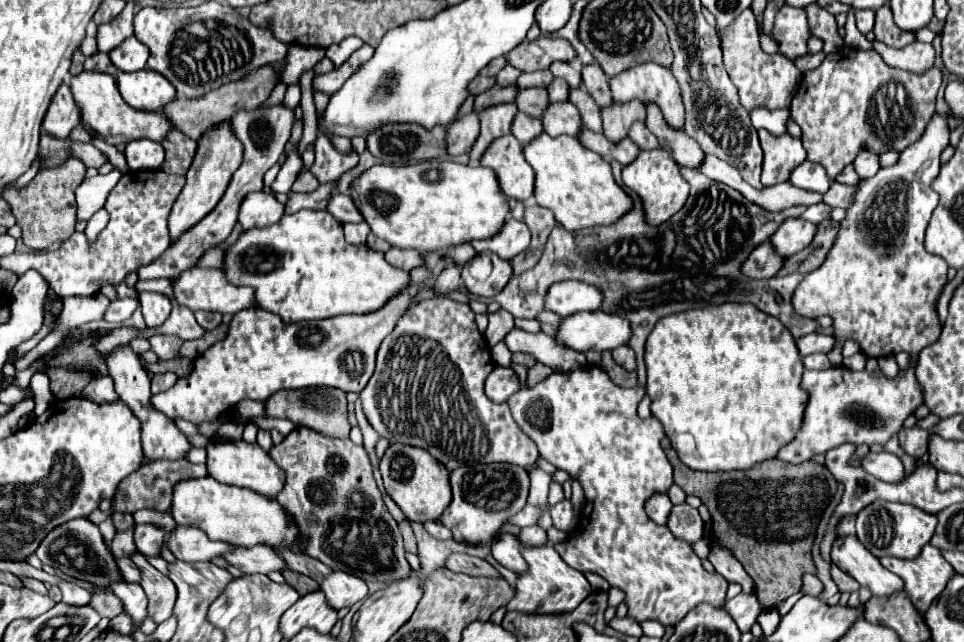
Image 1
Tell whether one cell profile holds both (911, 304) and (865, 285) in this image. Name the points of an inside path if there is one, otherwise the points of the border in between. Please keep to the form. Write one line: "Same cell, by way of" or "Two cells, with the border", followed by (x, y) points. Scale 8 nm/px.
Same cell, by way of (888, 283), (873, 277)

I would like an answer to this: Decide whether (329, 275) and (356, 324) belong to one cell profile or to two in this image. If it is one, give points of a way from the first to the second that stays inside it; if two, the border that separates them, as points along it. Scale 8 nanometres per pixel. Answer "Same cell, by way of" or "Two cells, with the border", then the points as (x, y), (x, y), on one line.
Two cells, with the border (293, 323), (328, 319), (329, 317), (344, 314), (372, 313), (373, 311), (380, 310), (385, 303), (388, 303), (390, 298), (394, 298), (400, 291)

